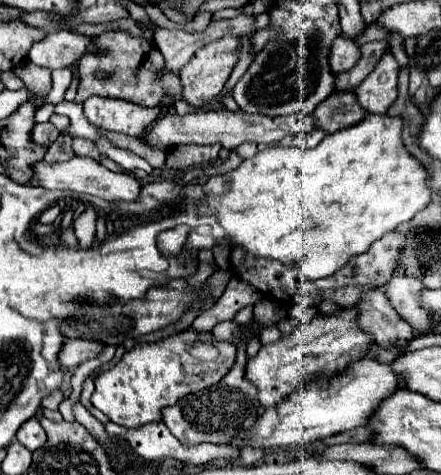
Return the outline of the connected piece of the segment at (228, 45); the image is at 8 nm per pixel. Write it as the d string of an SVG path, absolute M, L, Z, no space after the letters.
M224 36L216 42L210 42L202 48L198 48L192 56L192 60L180 70L180 84L182 84L182 94L180 98L190 104L192 108L202 108L210 104L218 94L222 92L226 80L232 74L232 68L238 60L238 46L240 46L240 36Z

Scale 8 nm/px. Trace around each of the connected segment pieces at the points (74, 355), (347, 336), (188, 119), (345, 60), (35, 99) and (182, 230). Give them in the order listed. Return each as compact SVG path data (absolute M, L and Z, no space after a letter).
M70 338L64 342L64 350L60 350L60 368L76 368L82 362L96 358L104 344L100 342L86 342L80 338Z
M338 310L334 314L316 314L316 318L310 324L304 324L296 328L290 336L282 336L280 340L266 344L258 350L256 356L246 360L244 376L248 382L252 382L258 390L258 400L262 406L274 406L284 396L292 392L292 384L300 386L302 376L310 376L320 370L320 364L324 364L326 374L334 374L336 370L344 370L350 360L362 358L376 340L368 332L364 332L358 322L358 310Z
M226 108L218 110L204 110L204 112L192 112L186 116L178 114L166 114L164 118L156 120L152 128L146 132L148 146L150 148L172 148L178 144L222 144L224 148L232 150L238 144L244 142L256 142L256 144L276 144L286 134L308 134L316 128L316 122L312 114L290 114L290 116L276 116L268 118L264 114L248 114L248 112L230 112Z
M340 36L334 40L332 52L330 52L330 66L334 74L350 70L358 60L360 60L360 46L356 46L356 42L352 42L346 36Z
M32 62L16 66L12 72L30 88L31 92L34 92L34 96L30 99L30 102L36 108L39 108L43 104L46 94L52 88L52 78L50 78L52 72L48 68L40 68L40 66L32 64Z
M176 226L174 230L164 230L158 234L158 250L162 254L180 256L186 236L188 236L188 226Z

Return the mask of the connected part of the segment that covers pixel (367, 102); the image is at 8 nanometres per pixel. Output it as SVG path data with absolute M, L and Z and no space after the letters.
M388 52L376 66L372 74L364 78L364 82L354 90L358 96L358 102L364 106L364 110L372 114L386 114L388 108L398 98L398 62Z

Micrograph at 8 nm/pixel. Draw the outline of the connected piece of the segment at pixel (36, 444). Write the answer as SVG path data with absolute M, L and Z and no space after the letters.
M30 418L28 422L24 422L24 426L20 426L16 438L30 450L38 450L44 442L46 442L46 434L44 434L44 428L40 426L40 422L36 418Z

